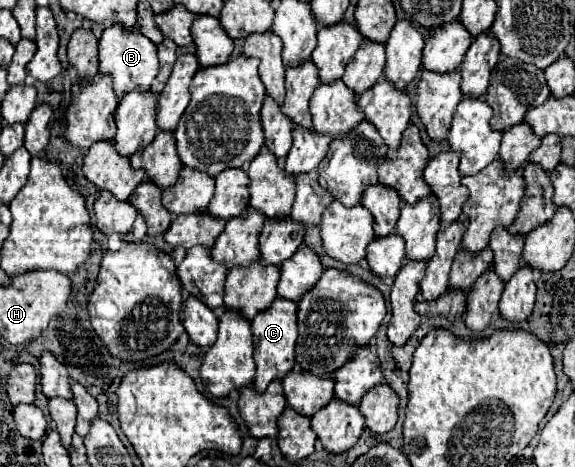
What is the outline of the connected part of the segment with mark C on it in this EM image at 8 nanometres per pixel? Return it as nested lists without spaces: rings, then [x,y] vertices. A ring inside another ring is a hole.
[[[275,298],[273,304],[263,310],[261,314],[257,314],[257,318],[253,318],[251,322],[251,330],[253,330],[253,358],[257,364],[257,372],[255,372],[255,390],[263,392],[273,380],[281,380],[289,370],[293,370],[293,346],[297,340],[297,304],[283,300],[283,298]]]

